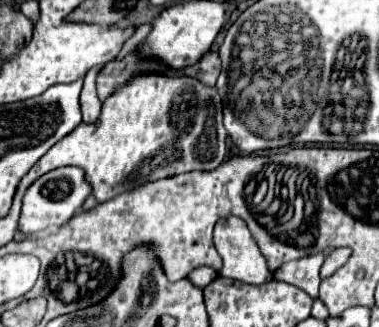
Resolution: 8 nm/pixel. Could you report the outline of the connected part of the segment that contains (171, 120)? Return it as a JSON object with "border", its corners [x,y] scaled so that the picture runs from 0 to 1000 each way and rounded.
{"border":[[[372,229],[372,235],[356,235],[346,242],[330,266],[309,272],[309,284],[298,284],[277,315],[272,315],[272,333],[266,333],[266,352],[261,364],[245,376],[245,382],[230,382],[230,376],[214,376],[208,394],[198,394],[198,407],[187,407],[187,419],[172,419],[166,431],[156,431],[156,443],[145,443],[145,456],[135,456],[135,468],[113,474],[87,511],[82,511],[82,547],[77,560],[87,560],[98,541],[119,535],[124,523],[145,517],[145,511],[177,511],[177,505],[193,505],[193,511],[214,511],[224,523],[224,554],[240,566],[245,578],[245,596],[261,621],[282,615],[282,609],[298,609],[309,602],[314,590],[325,584],[340,584],[372,560],[388,560],[388,554],[404,554],[404,547],[425,547],[425,541],[456,541],[456,535],[478,535],[478,529],[499,529],[499,523],[562,523],[573,517],[588,492],[594,492],[594,425],[599,425],[599,407],[594,407],[594,388],[588,388],[588,346],[583,346],[583,297],[573,284],[567,266],[546,266],[536,260],[530,248],[520,242],[504,242],[504,235],[435,235],[435,229]]]}

